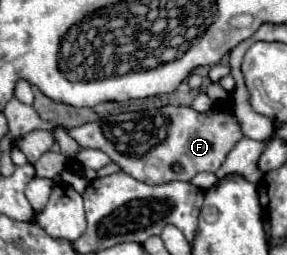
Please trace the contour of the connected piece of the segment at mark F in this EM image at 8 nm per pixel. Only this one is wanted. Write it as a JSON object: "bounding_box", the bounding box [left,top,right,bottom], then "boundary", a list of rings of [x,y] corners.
{"bounding_box":[67,105,243,185],"boundary":[[[165,105],[161,109],[111,115],[67,133],[81,145],[107,153],[127,175],[147,185],[191,181],[201,171],[219,169],[233,145],[243,137],[231,111],[197,113],[193,107]]]}

